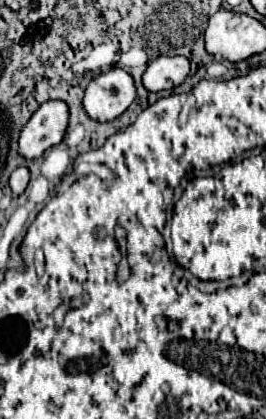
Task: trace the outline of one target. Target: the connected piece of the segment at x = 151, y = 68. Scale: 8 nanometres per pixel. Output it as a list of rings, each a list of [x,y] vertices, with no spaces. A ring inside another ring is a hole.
[[[158,56],[152,60],[142,76],[142,82],[146,90],[160,92],[160,90],[172,90],[180,86],[188,76],[188,58],[184,56]]]

